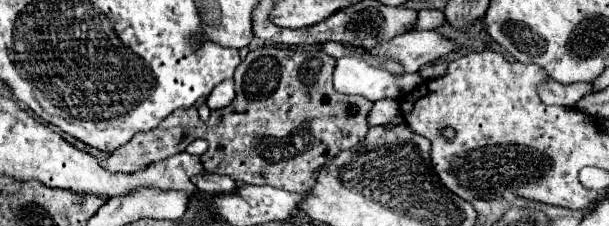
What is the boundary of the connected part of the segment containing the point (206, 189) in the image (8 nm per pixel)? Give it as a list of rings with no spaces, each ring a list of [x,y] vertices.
[[[204,173],[202,177],[194,177],[192,183],[196,187],[200,187],[202,193],[208,195],[222,195],[222,193],[232,193],[236,189],[236,183],[224,175],[216,175],[216,173]]]

